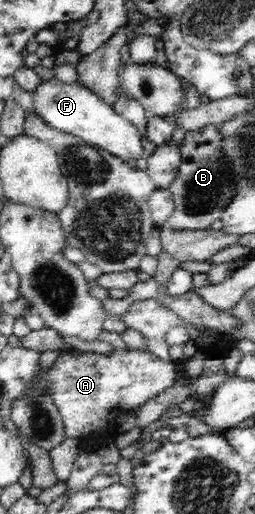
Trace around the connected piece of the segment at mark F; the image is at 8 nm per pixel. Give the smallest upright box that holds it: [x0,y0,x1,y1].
[32,78,145,161]

